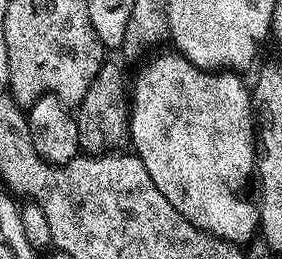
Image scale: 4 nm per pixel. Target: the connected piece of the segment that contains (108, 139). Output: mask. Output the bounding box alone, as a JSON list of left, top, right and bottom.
[74,62,131,156]

